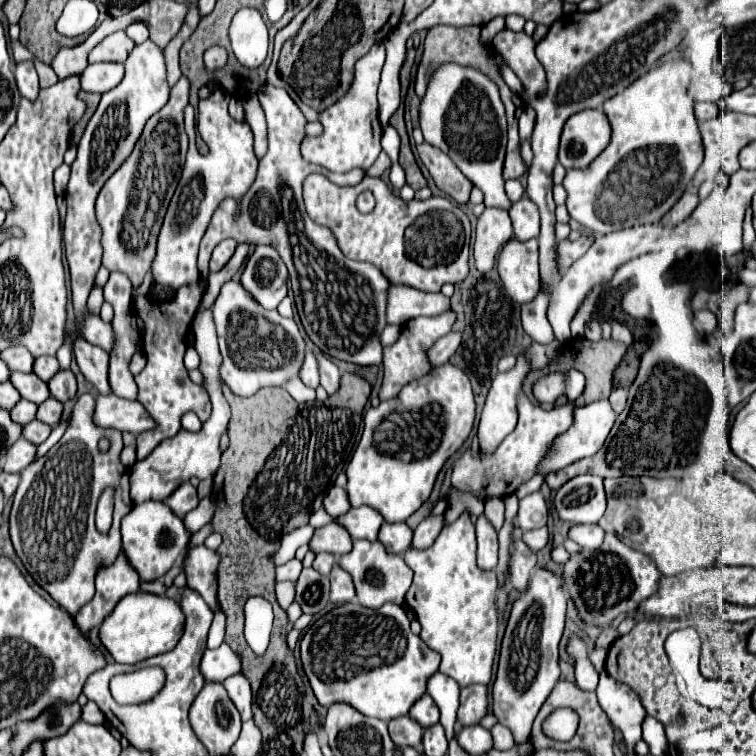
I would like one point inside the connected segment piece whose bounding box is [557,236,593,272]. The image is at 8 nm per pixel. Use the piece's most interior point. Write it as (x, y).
(568, 252)

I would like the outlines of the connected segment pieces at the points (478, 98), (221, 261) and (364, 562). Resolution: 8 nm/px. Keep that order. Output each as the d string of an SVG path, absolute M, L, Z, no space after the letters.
M443 64L435 68L429 88L419 106L419 122L425 142L441 148L459 170L485 194L485 206L511 208L503 188L503 158L507 144L505 108L495 84L475 68Z
M233 238L223 240L223 244L217 244L217 248L215 248L213 254L211 254L209 272L219 272L219 270L221 270L221 268L231 260L235 248L237 248L237 242L235 242Z
M355 540L353 550L349 554L341 556L341 568L345 568L353 576L357 600L359 600L359 604L363 604L367 608L379 608L385 602L403 604L405 594L413 580L413 572L405 564L405 560L397 554L389 554L387 550L383 550L383 544L379 544L379 540L375 540L375 542Z

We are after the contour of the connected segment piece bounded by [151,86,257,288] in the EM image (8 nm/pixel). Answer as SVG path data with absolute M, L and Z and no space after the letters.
M219 86L213 90L213 94L207 100L199 102L199 114L197 114L197 128L195 130L207 142L209 154L201 156L197 152L197 146L195 146L195 136L189 136L191 144L189 144L189 152L187 152L187 162L185 162L179 186L177 186L177 190L175 190L175 194L171 198L171 204L167 208L167 214L165 214L165 220L163 220L163 226L161 226L161 232L159 232L159 238L157 238L157 256L155 256L153 264L151 264L151 274L153 274L153 280L157 284L171 286L171 288L181 288L181 286L199 282L197 252L199 252L199 242L201 242L201 238L203 238L203 234L207 230L207 224L211 220L213 210L219 206L219 202L225 196L233 196L237 200L243 200L243 196L247 194L247 188L251 188L251 184L255 182L257 158L253 154L253 132L251 132L251 126L245 124L245 122L243 124L235 122L229 116L227 102L229 102L229 94L223 88L219 88Z

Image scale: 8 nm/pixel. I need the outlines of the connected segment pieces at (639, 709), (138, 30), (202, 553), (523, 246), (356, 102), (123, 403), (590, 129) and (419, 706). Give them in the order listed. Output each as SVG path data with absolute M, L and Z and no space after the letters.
M605 669L599 673L596 695L601 708L617 726L627 742L627 750L635 754L635 744L641 740L641 722L645 708L639 696L627 686L611 677Z
M135 22L126 28L126 34L135 42L137 48L129 54L125 62L125 78L119 86L103 94L93 118L89 120L85 134L77 148L77 160L71 164L71 180L66 188L67 216L63 228L65 256L71 270L71 292L77 320L85 314L87 296L95 284L95 276L101 268L101 228L95 220L95 200L101 186L111 178L111 174L127 160L131 154L145 122L159 112L169 100L169 84L165 70L165 56L157 44L151 44L149 31L143 22Z
M205 546L193 548L189 552L187 562L185 562L187 586L197 590L213 610L219 610L219 604L217 604L217 564L219 564L217 552L209 550Z
M509 240L497 258L497 270L513 302L529 304L539 292L537 240Z
M375 44L367 56L363 56L355 66L355 82L349 92L331 108L321 112L321 124L325 128L323 136L311 138L301 146L303 156L307 156L313 164L325 166L333 172L347 172L351 168L367 170L381 152L381 124L377 120L377 86L379 74L385 62L385 46Z
M99 394L95 400L97 406L93 420L97 426L117 428L121 432L131 432L131 434L141 434L149 428L155 428L155 420L137 400L125 400L115 394L109 396Z
M601 108L583 110L565 122L559 162L567 170L583 170L607 148L607 142L611 142L611 124L605 112Z
M423 696L419 698L413 708L411 708L411 718L417 720L423 728L429 728L431 724L437 724L439 722L439 708L435 708L435 702L431 700L431 696Z

